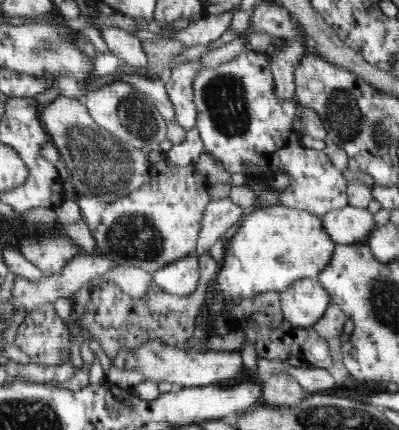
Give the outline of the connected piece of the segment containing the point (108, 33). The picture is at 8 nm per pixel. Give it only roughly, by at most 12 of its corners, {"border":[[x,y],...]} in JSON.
{"border":[[119,28],[100,32],[112,55],[146,68],[138,38]]}

